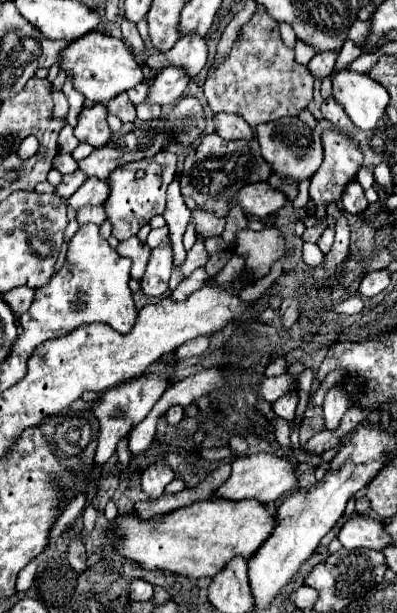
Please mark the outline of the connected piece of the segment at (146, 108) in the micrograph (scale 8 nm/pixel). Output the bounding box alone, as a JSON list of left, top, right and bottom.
[136,101,160,121]

